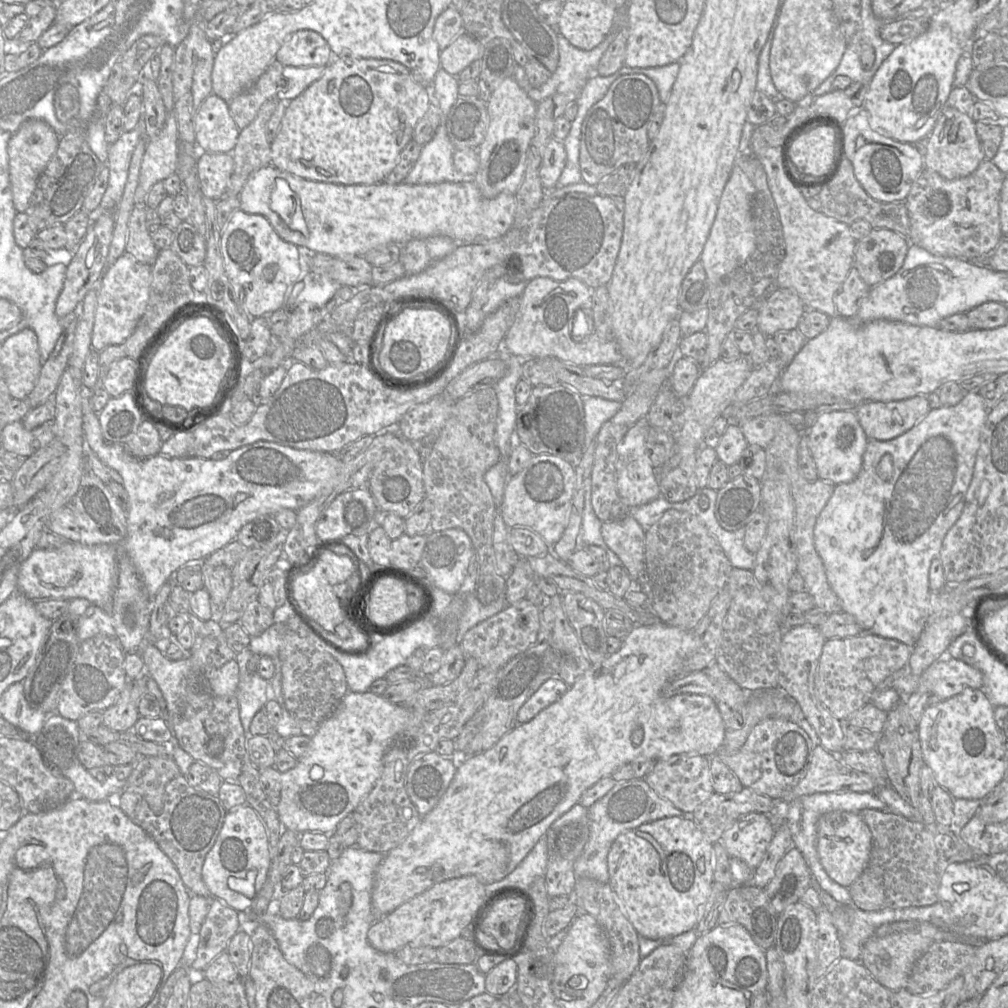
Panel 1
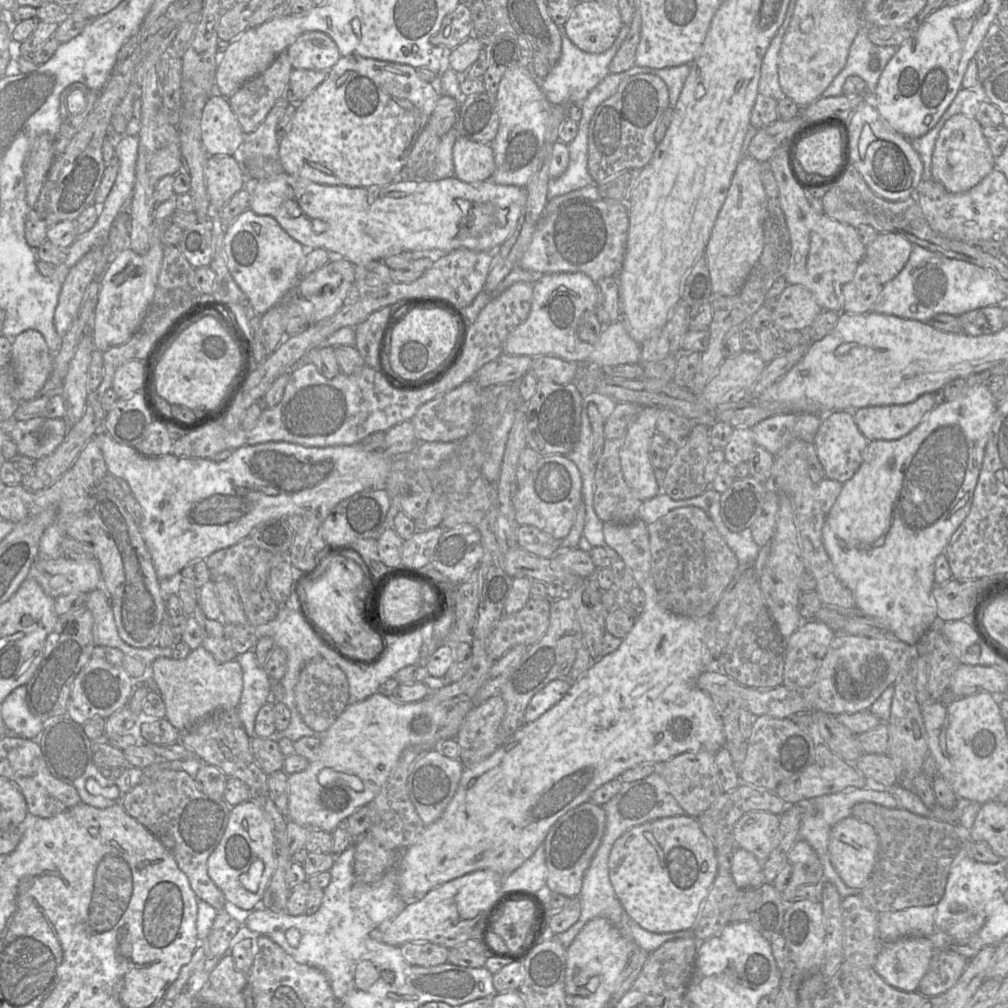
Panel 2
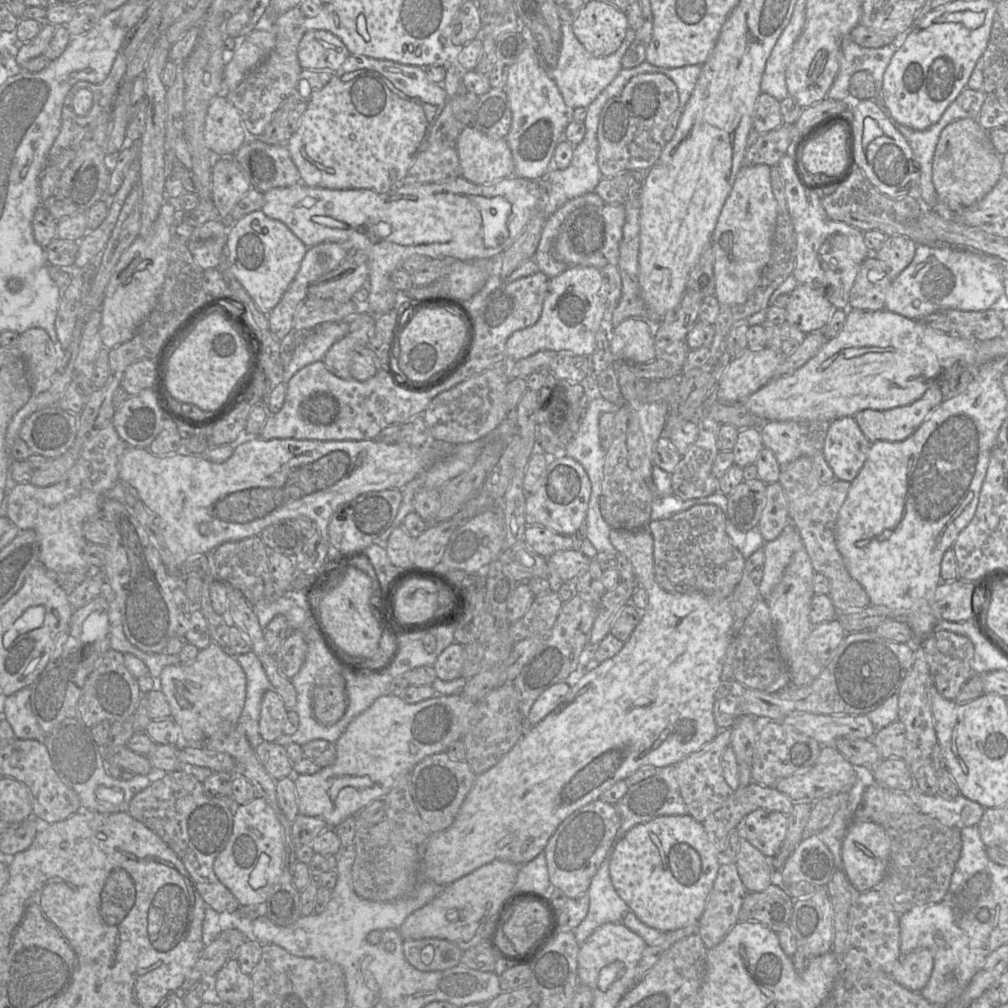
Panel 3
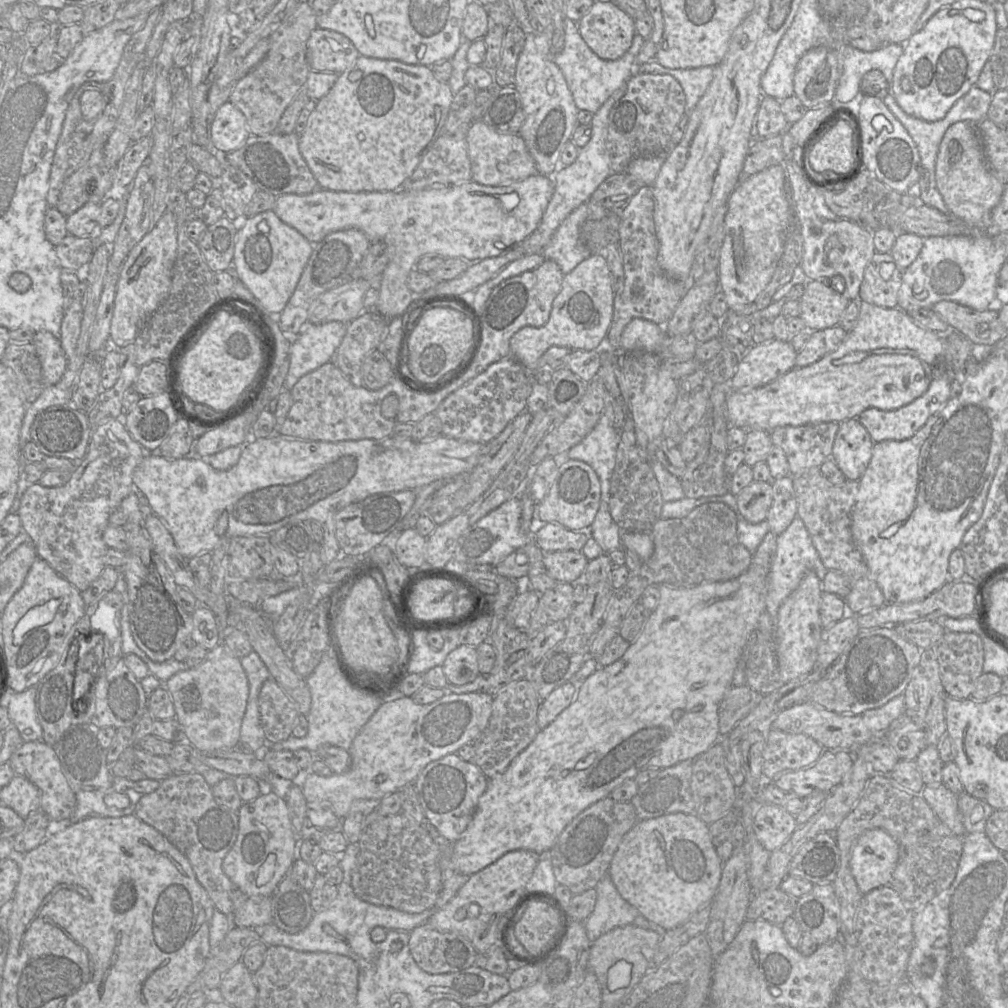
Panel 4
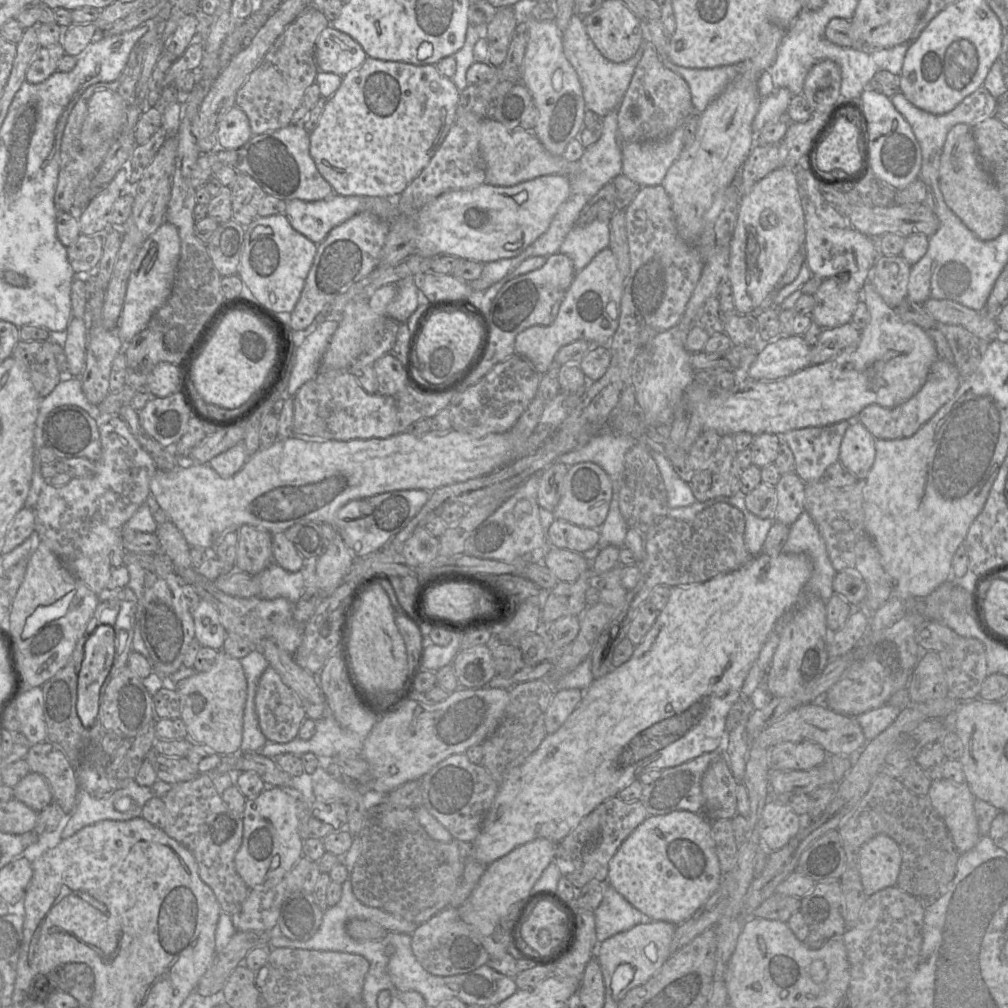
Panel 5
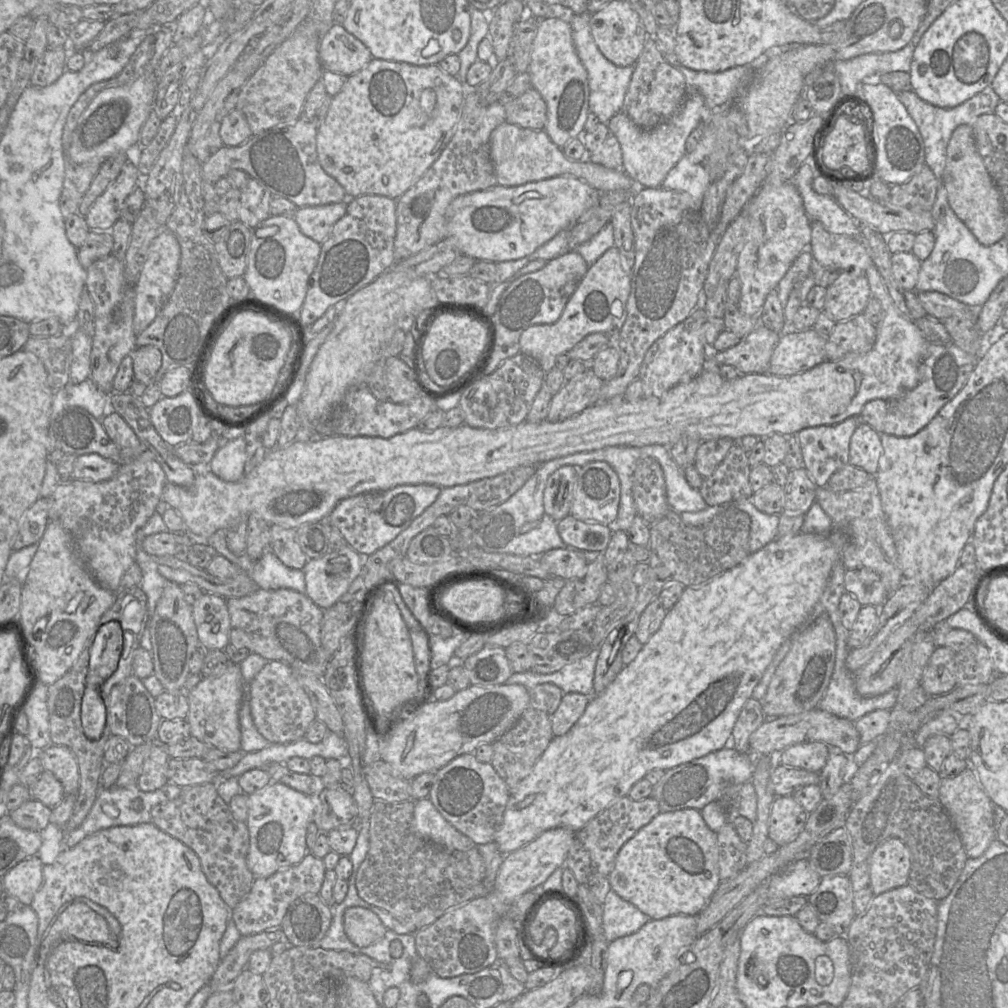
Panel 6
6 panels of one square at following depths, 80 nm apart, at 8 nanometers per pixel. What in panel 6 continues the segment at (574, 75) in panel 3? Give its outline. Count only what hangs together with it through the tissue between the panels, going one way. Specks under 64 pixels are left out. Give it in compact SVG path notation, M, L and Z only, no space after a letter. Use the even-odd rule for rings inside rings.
M574 14L570 18L572 39L577 55L586 69L589 85L589 111L594 113L599 121L607 124L612 117L622 111L624 97L628 90L635 64L618 67L607 60L598 49L589 26L590 14Z

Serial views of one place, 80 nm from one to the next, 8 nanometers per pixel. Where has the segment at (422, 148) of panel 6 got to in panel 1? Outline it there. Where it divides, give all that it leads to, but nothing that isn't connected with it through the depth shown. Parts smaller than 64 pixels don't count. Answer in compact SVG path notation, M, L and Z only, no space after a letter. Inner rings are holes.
M351 56L334 57L322 77L311 84L301 95L287 102L280 129L271 142L271 165L303 179L343 185L372 185L380 183L395 168L402 150L412 141L414 128L430 106L426 86L417 83L411 71L400 63L391 60L363 59Z

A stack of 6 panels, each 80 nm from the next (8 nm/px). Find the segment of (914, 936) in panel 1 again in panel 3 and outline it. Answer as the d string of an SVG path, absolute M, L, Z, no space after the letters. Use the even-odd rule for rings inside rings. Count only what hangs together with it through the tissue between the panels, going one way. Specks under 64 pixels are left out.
M926 948L916 949L894 963L890 976L901 986L920 992L929 981L934 967L932 952Z

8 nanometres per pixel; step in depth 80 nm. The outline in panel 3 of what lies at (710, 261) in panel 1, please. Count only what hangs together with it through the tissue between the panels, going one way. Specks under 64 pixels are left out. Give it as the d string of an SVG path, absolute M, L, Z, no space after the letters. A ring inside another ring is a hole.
M764 164L743 165L717 219L710 245L714 254L714 295L720 304L744 303L756 288L770 260L777 218L770 170L771 167Z

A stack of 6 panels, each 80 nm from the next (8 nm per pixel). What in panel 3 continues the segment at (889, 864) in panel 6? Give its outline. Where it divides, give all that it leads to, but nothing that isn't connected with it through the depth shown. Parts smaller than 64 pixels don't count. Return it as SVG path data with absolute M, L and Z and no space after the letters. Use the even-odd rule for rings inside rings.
M852 822L843 837L841 856L850 883L860 893L879 884L885 876L890 855L890 839L883 827L875 823Z

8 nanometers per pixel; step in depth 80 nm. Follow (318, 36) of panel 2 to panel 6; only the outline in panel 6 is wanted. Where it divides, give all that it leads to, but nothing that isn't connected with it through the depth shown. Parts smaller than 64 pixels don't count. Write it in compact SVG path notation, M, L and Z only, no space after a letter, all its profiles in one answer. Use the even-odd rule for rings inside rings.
M338 23L320 40L318 54L324 70L345 77L359 72L373 59L369 49Z

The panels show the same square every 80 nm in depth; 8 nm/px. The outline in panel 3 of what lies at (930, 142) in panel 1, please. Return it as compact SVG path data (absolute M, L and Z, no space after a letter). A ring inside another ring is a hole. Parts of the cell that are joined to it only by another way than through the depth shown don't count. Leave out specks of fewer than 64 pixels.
M958 119L942 130L934 153L932 178L939 200L950 209L957 211L977 203L1002 175L1001 156L977 120Z

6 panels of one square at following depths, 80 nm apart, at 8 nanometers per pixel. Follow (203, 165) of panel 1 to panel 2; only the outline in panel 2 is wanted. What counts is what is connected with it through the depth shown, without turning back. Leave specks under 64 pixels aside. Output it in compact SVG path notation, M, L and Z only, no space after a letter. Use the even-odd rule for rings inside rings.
M209 156L205 179L211 207L219 211L232 196L251 184L234 156Z

